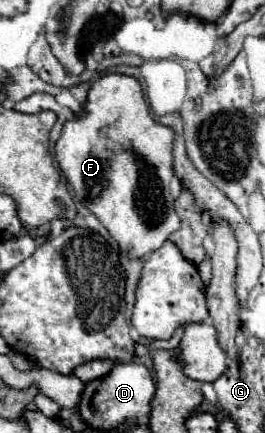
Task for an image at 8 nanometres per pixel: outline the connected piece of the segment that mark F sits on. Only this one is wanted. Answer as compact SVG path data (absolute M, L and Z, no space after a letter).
M107 73L89 87L81 113L77 113L75 119L65 121L61 137L55 145L55 157L59 159L61 173L73 187L75 197L83 207L95 213L95 217L119 243L121 251L133 259L159 249L163 241L167 241L167 237L179 229L179 217L173 209L173 197L169 189L173 179L171 147L173 129L159 125L153 119L139 81L119 73Z

